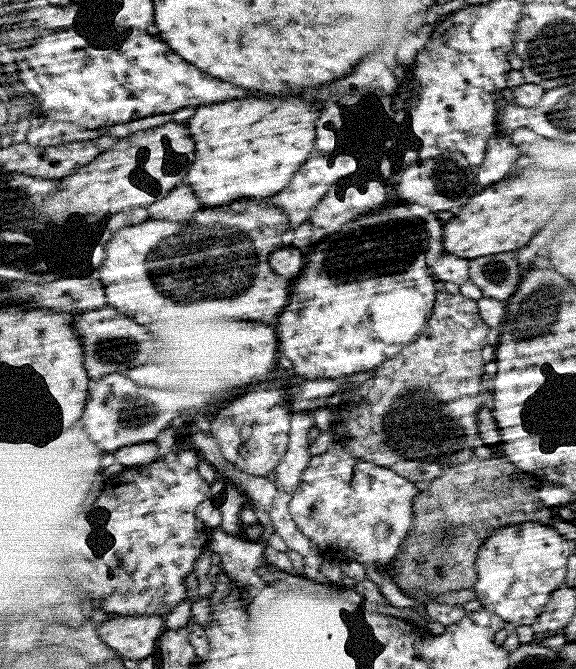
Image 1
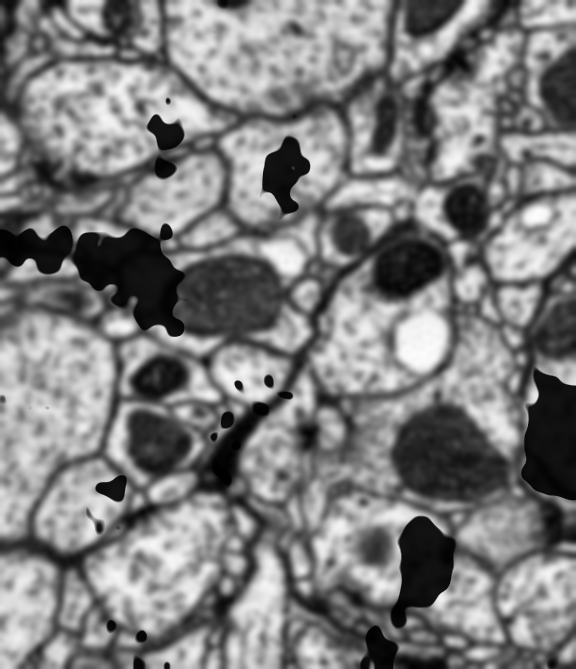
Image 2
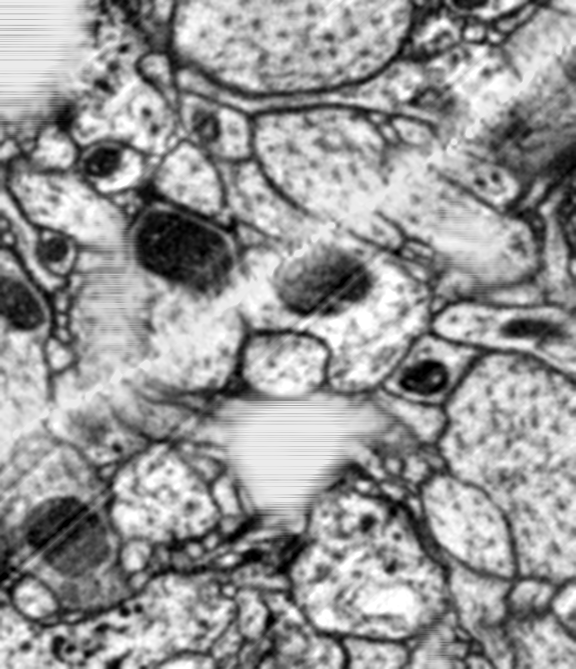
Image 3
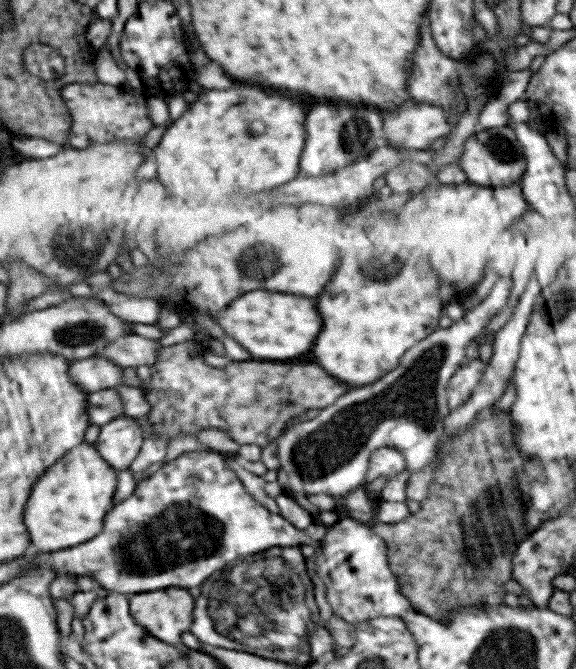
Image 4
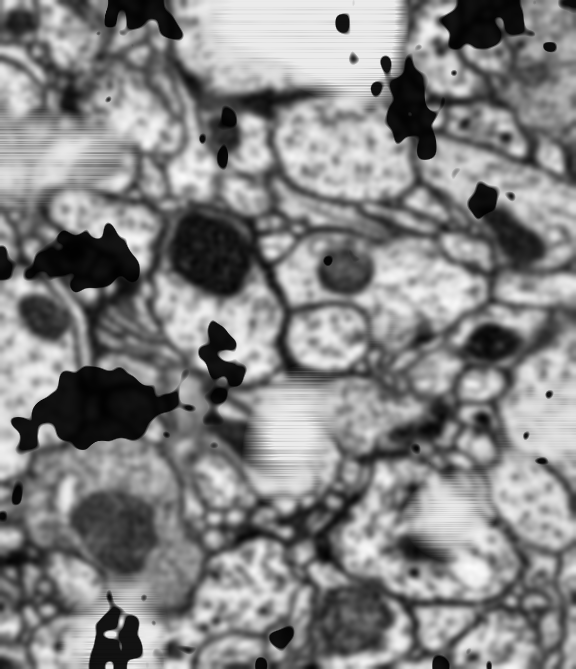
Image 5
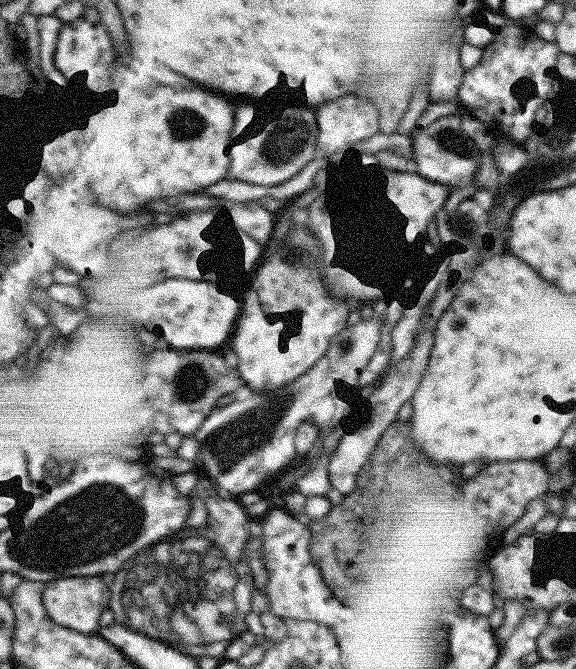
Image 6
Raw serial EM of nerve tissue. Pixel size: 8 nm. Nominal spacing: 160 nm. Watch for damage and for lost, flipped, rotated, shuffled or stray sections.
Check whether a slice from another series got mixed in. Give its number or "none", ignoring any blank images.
none

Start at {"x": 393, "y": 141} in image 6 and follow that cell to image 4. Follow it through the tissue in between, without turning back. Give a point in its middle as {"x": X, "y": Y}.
{"x": 350, "y": 184}

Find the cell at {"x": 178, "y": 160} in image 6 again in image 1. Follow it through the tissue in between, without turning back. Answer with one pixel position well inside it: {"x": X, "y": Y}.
{"x": 248, "y": 149}

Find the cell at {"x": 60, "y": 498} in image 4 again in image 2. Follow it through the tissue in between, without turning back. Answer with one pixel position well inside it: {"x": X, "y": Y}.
{"x": 87, "y": 501}

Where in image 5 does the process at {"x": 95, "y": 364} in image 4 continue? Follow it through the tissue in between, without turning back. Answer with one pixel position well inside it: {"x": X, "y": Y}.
{"x": 480, "y": 384}

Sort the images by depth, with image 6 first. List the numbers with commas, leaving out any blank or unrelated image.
6, 4, 5, 3, 1, 2

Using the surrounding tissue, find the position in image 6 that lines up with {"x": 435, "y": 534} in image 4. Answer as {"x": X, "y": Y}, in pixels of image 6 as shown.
{"x": 353, "y": 523}

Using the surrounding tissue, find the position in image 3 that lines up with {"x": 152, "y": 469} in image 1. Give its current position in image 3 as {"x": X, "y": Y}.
{"x": 361, "y": 487}

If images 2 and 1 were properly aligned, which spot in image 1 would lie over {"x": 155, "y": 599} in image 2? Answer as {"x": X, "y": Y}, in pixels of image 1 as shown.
{"x": 128, "y": 563}

